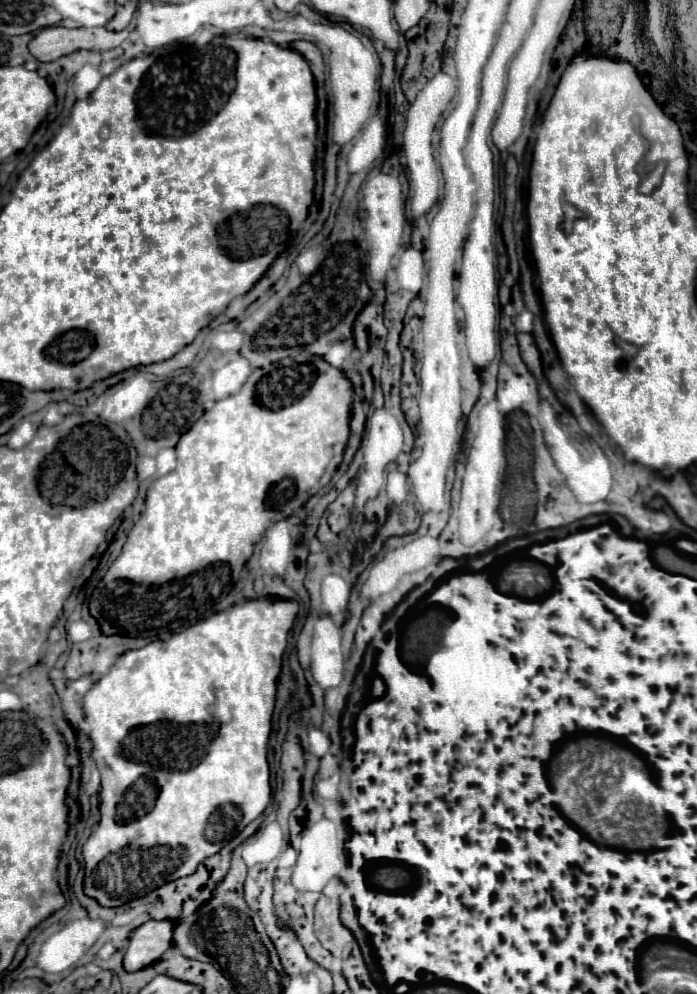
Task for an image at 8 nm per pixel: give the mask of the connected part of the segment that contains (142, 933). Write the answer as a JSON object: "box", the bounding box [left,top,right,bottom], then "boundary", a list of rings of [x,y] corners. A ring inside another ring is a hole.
{"box":[123,920,173,972],"boundary":[[[149,920],[141,924],[131,932],[129,946],[123,958],[123,968],[127,972],[137,972],[153,964],[165,950],[171,948],[171,938],[173,938],[173,922]]]}

